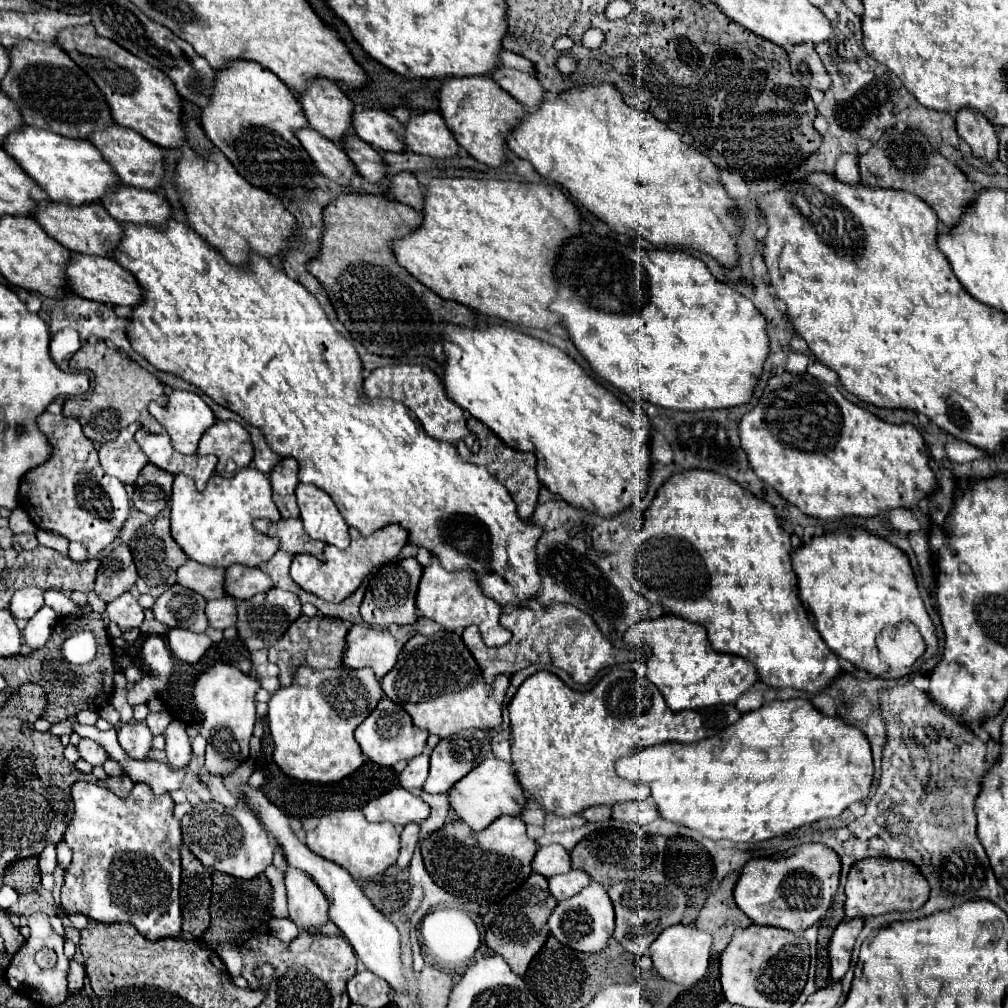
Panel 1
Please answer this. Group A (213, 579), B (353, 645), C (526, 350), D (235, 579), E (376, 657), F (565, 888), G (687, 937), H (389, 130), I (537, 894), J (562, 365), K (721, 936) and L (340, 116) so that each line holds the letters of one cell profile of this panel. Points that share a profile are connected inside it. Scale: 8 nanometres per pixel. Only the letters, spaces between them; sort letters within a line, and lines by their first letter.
A
B E
C J
D
F
G
H
I
K
L

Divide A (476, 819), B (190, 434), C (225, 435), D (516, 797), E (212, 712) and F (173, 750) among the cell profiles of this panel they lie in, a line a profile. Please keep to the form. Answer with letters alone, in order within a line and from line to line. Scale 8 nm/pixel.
A D
B
C
E
F

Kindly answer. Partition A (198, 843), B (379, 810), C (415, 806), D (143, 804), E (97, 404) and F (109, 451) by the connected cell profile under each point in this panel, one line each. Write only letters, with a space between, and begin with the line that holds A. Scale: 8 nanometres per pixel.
A
B C
D
E
F

